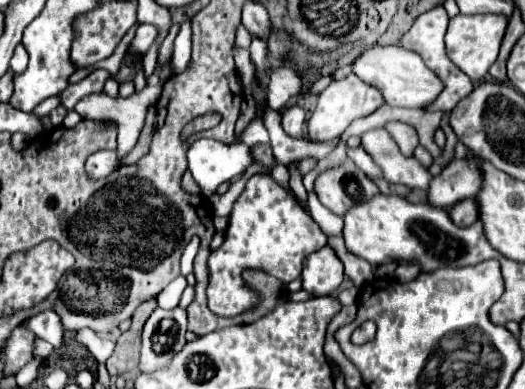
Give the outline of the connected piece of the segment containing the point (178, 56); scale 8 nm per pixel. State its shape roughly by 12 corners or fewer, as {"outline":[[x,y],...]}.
{"outline":[[191,18],[179,26],[173,52],[175,72],[189,66],[192,47]]}

